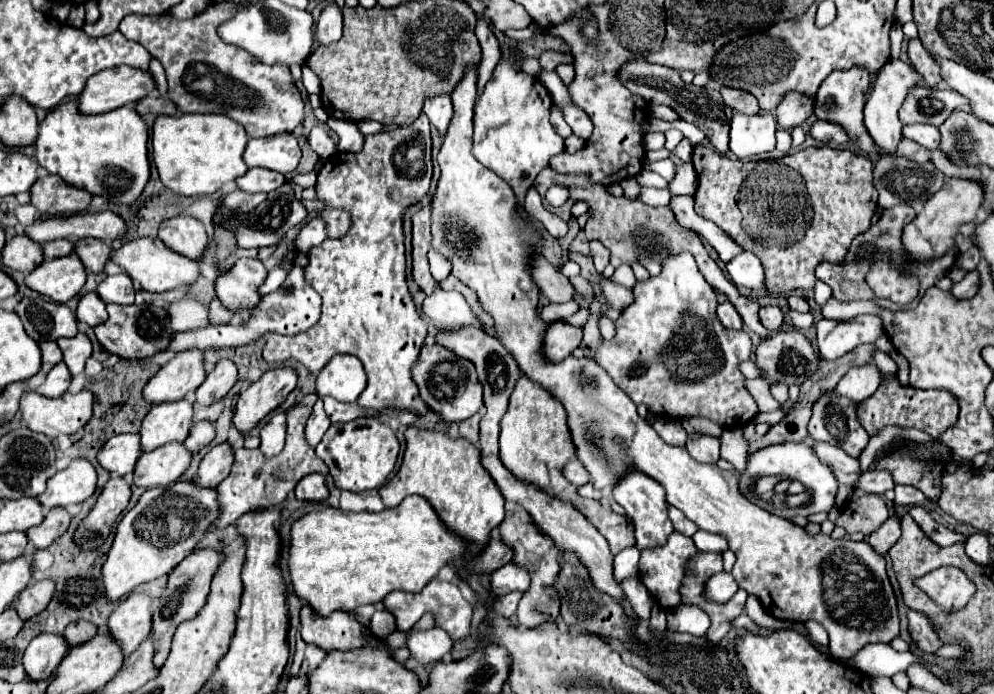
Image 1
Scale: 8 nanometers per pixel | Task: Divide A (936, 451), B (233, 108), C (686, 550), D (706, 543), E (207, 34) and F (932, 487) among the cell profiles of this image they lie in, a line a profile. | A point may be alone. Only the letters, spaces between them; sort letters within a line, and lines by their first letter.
A F
B E
C
D

